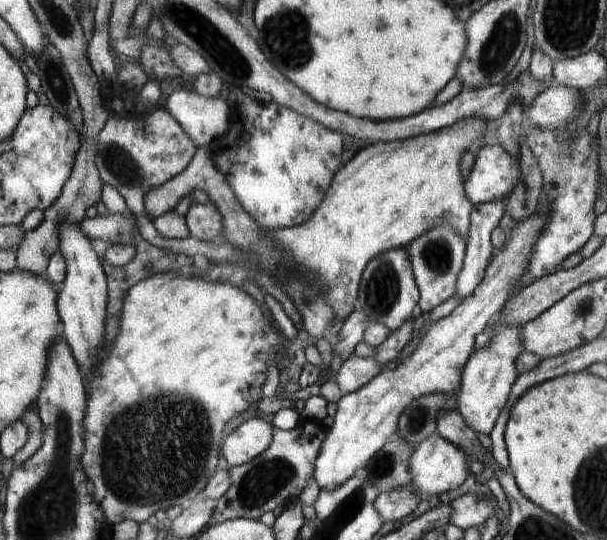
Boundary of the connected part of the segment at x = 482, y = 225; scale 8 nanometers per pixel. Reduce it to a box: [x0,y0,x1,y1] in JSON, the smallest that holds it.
[455,196,508,301]

